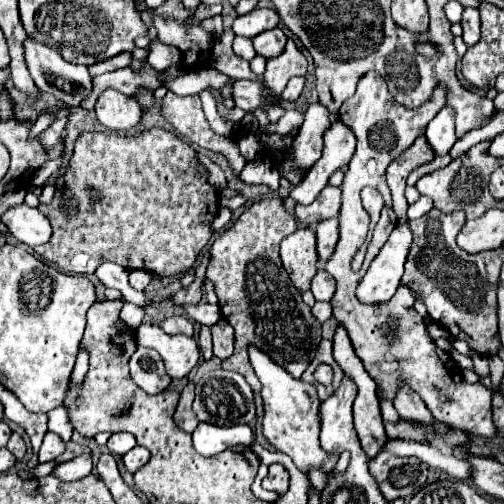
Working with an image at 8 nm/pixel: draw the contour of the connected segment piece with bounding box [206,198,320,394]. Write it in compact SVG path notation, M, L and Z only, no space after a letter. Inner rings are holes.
M264 198L250 204L212 246L206 278L214 284L220 312L232 324L236 334L234 354L222 362L222 368L240 372L256 394L260 392L260 382L248 364L248 344L256 344L294 378L300 378L312 362L320 342L320 322L312 316L300 292L290 282L278 254L280 240L296 232L296 228L294 214L284 208L280 198ZM236 290L240 292L240 298L236 298Z

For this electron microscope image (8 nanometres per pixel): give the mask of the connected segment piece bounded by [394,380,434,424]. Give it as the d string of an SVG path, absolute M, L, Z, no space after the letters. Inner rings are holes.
M402 380L398 386L398 392L394 396L394 408L404 420L412 420L418 424L430 424L434 418L428 412L424 400Z

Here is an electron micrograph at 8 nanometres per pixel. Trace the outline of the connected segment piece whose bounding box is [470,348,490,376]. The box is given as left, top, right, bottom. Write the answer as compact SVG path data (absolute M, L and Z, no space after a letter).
M470 348L470 358L474 360L476 372L478 372L480 376L488 376L488 374L490 374L490 372L488 372L488 358L486 358L486 356L482 356L480 352L476 352L474 348Z

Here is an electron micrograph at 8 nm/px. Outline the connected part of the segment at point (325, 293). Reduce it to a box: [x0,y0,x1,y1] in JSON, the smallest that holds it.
[312,270,334,302]

